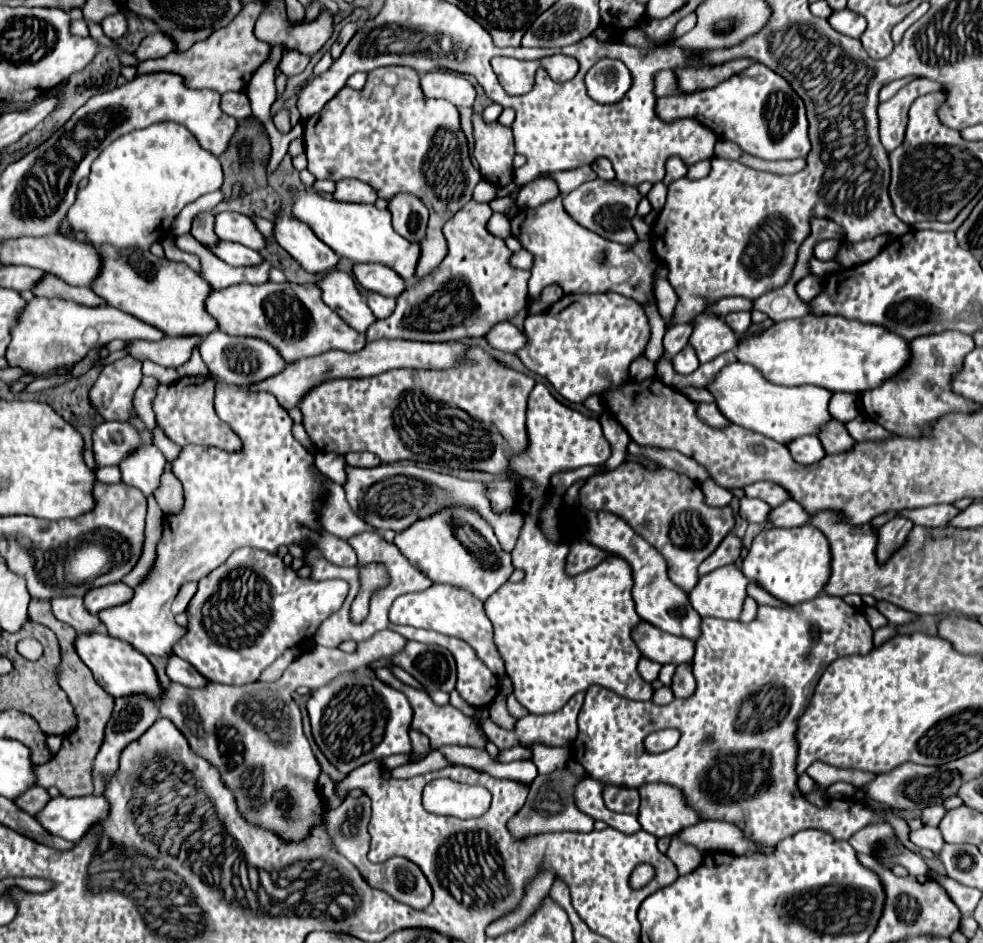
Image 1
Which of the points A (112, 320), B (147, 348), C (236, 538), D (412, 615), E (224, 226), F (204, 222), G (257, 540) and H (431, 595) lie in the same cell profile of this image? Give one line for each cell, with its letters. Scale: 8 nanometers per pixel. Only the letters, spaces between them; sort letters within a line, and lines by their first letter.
A
B
C G
D H
E
F

